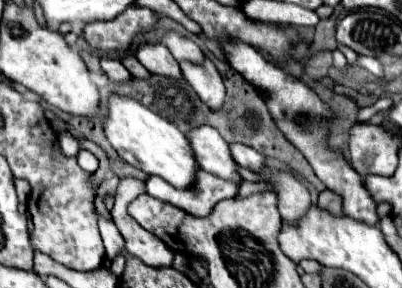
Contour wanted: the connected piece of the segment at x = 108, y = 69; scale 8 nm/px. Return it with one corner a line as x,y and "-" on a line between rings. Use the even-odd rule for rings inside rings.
102,58
100,60
100,66
102,66
102,70
104,70
104,74
112,80
112,82
118,82
118,84
122,84
122,82
130,82
130,78
132,78
132,74
124,68
124,64
120,62
120,60
110,60
110,58

